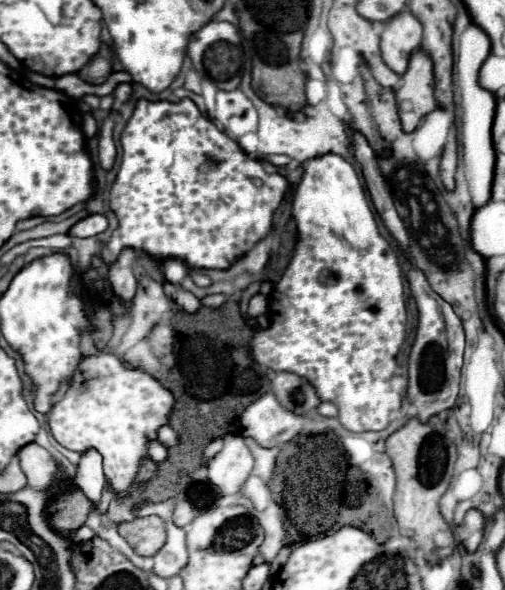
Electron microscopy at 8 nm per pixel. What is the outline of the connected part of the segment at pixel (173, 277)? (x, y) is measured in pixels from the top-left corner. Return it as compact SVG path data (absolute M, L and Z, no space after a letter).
M167 259L163 261L164 278L171 283L171 285L179 285L181 279L189 273L189 269L179 261L179 259Z

